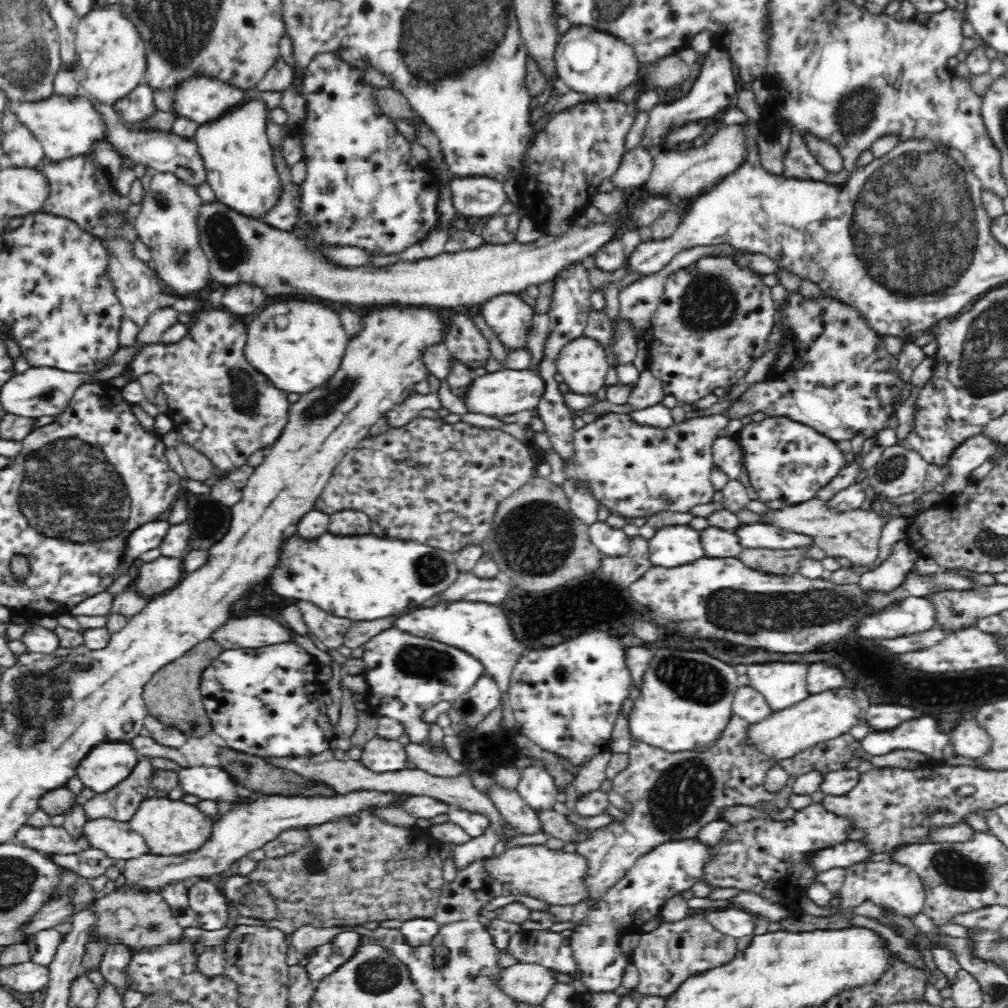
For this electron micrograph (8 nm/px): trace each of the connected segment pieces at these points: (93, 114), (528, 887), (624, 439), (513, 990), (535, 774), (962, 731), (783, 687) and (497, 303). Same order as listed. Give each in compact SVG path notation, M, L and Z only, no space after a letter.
M83 91L76 95L54 93L54 96L40 102L13 105L22 122L30 127L41 142L47 160L83 155L108 141L110 127L97 106L97 100Z
M526 844L506 848L498 858L490 857L488 869L502 882L510 882L515 891L548 902L550 905L576 904L590 899L590 861L581 852L552 850L545 844Z
M728 413L713 414L690 418L684 424L674 424L670 428L662 429L638 426L623 414L610 414L608 418L596 417L594 421L574 432L578 465L564 466L564 471L570 474L572 482L586 479L594 489L599 504L605 505L611 514L625 518L648 518L662 510L688 512L693 506L712 500L715 490L711 483L711 470L714 468L711 444L718 436L718 432L728 426L730 420Z
M519 962L504 968L500 983L517 1001L530 1002L536 1006L542 1005L559 982L553 968Z
M528 765L522 768L517 791L534 810L547 809L556 802L558 788L554 775L544 766Z
M962 720L956 722L951 744L954 750L966 758L975 761L984 760L994 750L994 737L982 728L977 721Z
M770 662L748 664L747 675L754 687L777 711L800 702L809 694L806 690L808 666L800 662Z
M518 293L494 296L481 306L480 313L504 348L520 350L526 347L535 310L534 305Z

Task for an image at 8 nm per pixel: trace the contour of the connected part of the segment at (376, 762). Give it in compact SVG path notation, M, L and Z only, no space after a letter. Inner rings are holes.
M378 736L366 742L361 749L362 762L376 772L394 772L412 766L405 746L398 740L386 740Z

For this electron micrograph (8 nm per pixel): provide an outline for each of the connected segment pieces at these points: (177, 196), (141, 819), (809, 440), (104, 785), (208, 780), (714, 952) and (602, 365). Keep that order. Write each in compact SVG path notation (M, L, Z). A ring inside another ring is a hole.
M162 172L154 174L150 184L144 188L140 212L134 216L142 244L146 244L151 252L151 267L159 278L181 296L202 290L211 280L209 260L200 243L198 227L204 204L207 203L194 186L174 173Z
M156 796L143 800L128 823L144 839L148 855L190 856L200 852L210 842L215 820L203 814L195 805Z
M782 413L766 415L758 422L751 420L734 435L734 440L741 450L748 484L773 512L818 499L820 491L848 466L848 456L838 448L837 441Z
M129 743L100 744L82 760L77 775L84 787L103 793L121 783L137 760Z
M196 766L196 768L182 768L177 772L179 785L185 794L192 794L200 800L226 800L238 793L239 787L229 778L220 766L206 768Z
M692 910L688 916L674 922L665 921L655 930L640 935L638 949L632 957L639 972L638 991L642 996L666 997L674 994L682 982L690 977L722 966L736 956L736 940L734 936L726 936L708 922L706 914L694 914Z
M580 336L570 341L561 350L560 358L558 358L557 372L564 378L571 391L591 395L596 393L604 386L606 380L606 372L610 370L608 364L608 354L602 342L598 342L592 336Z

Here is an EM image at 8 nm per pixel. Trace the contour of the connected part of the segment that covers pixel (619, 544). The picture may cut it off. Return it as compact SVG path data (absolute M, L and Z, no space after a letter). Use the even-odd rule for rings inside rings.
M596 521L589 526L589 538L602 555L622 556L629 549L631 538L620 528L612 528L606 521Z

